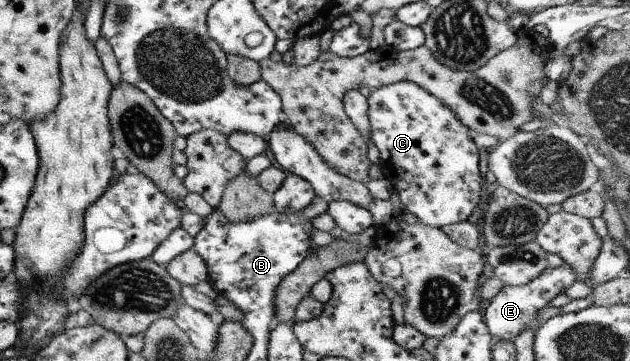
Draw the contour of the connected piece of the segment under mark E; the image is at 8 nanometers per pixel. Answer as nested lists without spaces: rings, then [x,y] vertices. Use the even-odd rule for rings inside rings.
[[[568,261],[560,267],[552,269],[547,267],[533,281],[522,286],[504,285],[492,299],[487,303],[484,309],[484,322],[486,328],[490,331],[494,341],[513,341],[518,333],[530,327],[538,327],[538,311],[550,305],[550,301],[559,294],[565,293],[578,280],[578,275],[574,269],[568,265]]]

